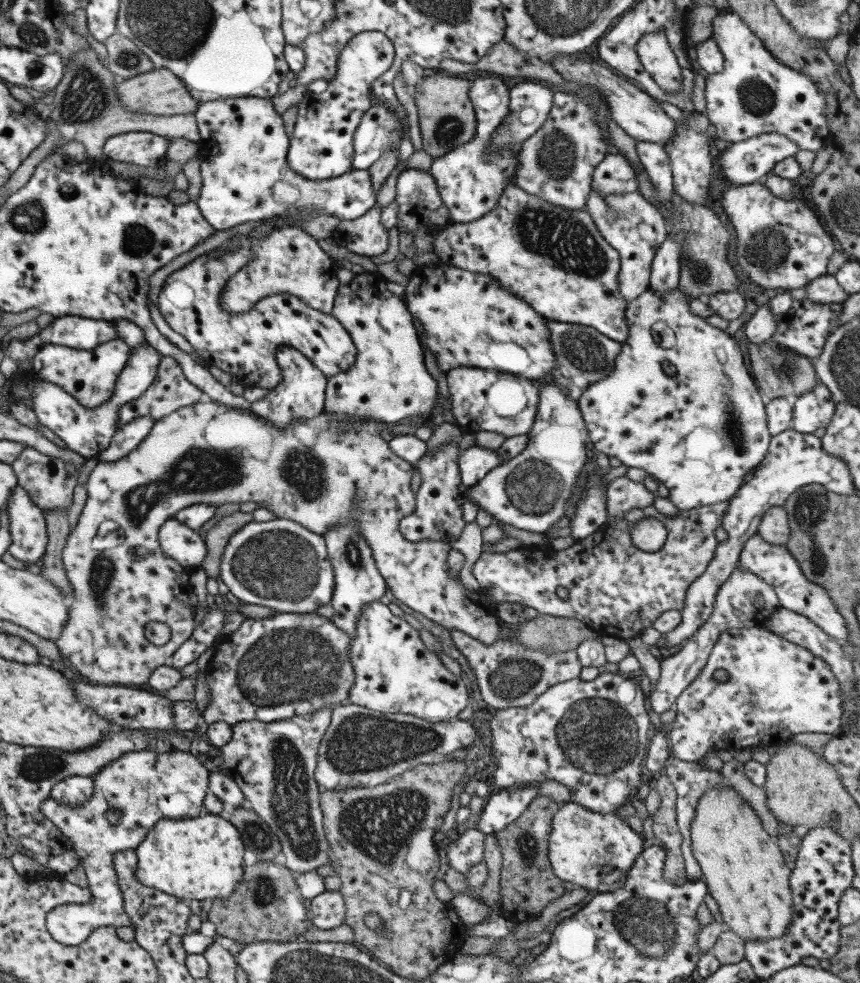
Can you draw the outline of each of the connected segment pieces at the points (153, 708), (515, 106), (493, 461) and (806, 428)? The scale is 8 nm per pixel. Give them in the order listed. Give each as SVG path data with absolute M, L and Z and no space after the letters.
M73 684L83 704L91 706L99 716L103 716L115 730L149 730L149 732L169 732L173 728L173 700L155 696L143 690L131 690L123 686L93 686L93 684Z
M525 80L509 90L509 124L499 126L493 136L495 148L521 146L529 136L533 136L553 106L553 92L541 86L537 80Z
M469 446L467 450L461 450L457 456L457 470L461 476L461 484L467 488L473 488L485 474L489 474L497 466L501 466L497 452L479 446Z
M825 386L805 392L793 398L791 402L793 418L789 422L789 428L795 430L797 434L811 434L819 426L827 426L835 412L835 402L831 400L831 392L827 392Z

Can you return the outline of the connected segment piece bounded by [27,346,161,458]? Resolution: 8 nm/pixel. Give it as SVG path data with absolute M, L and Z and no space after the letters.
M151 346L133 348L131 356L129 356L129 362L121 370L121 376L115 384L115 392L113 392L111 400L105 402L99 408L85 408L71 394L67 394L63 388L59 388L55 384L49 384L49 382L39 382L39 380L35 380L31 384L31 394L29 394L27 404L35 412L37 420L45 428L49 428L53 434L57 434L57 438L61 438L61 442L65 442L67 448L71 448L73 452L77 452L85 458L95 458L109 446L109 440L117 430L117 416L119 416L117 412L119 412L119 408L123 404L129 404L131 400L137 400L149 388L149 384L155 380L159 360L161 360L159 352Z

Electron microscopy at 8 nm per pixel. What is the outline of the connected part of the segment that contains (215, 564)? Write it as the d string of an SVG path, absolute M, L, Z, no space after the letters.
M235 512L231 516L221 518L213 528L209 528L205 532L205 546L207 546L207 556L201 564L203 574L207 576L207 580L219 580L219 558L223 554L225 544L229 542L229 536L235 534L237 530L241 530L245 524L249 524L253 520L253 514L243 514L243 512Z

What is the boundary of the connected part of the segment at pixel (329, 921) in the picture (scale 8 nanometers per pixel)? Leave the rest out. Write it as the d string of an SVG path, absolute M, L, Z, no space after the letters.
M323 892L307 900L307 912L313 928L333 930L345 922L345 902L339 892Z

